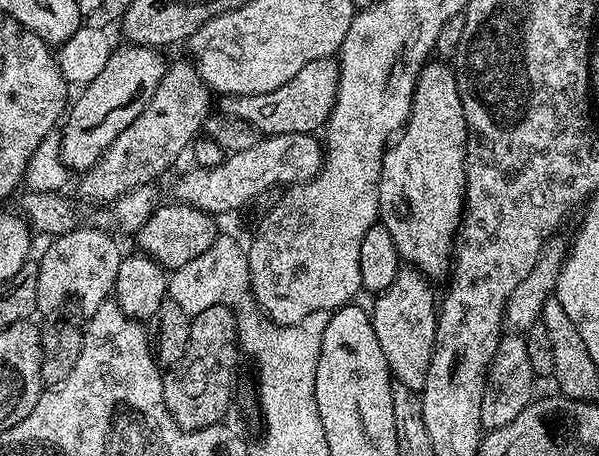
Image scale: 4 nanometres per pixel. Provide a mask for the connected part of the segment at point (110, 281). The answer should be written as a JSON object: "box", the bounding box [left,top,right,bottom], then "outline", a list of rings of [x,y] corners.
{"box":[38,226,124,302],"outline":[[[77,226],[55,235],[51,240],[54,241],[43,250],[42,261],[38,264],[38,290],[41,296],[46,300],[66,300],[69,296],[91,296],[94,302],[105,301],[124,263],[124,252],[118,249],[117,242],[98,228],[77,228]]]}

